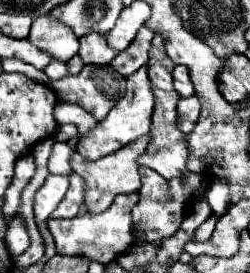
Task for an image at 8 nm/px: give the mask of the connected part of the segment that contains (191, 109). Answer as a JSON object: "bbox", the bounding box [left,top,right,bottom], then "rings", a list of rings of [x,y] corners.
{"bbox":[179,95,201,133],"rings":[[[195,95],[187,99],[179,99],[179,129],[183,129],[183,133],[191,133],[195,129],[199,109],[201,109],[201,103]]]}

